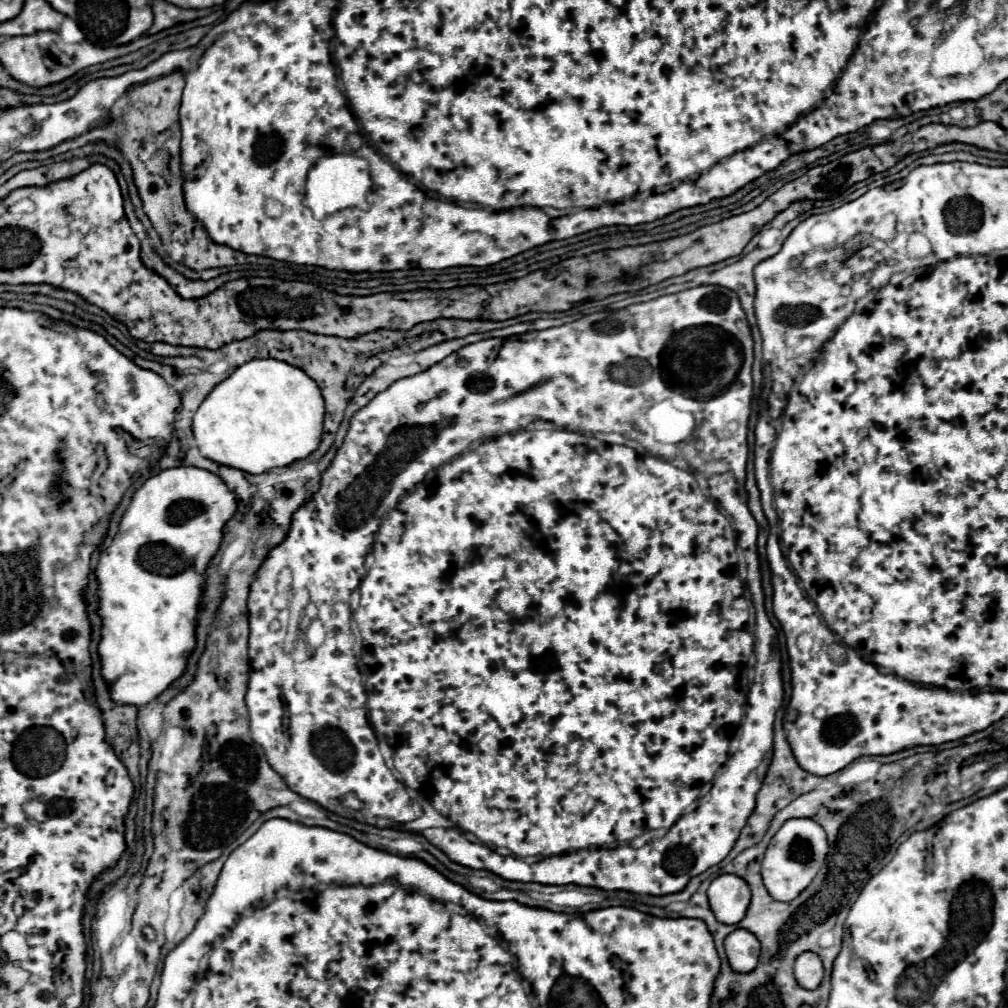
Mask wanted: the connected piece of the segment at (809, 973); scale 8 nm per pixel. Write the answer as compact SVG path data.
M802 952L794 964L794 976L802 988L806 990L818 988L824 978L824 966L820 956L814 952Z

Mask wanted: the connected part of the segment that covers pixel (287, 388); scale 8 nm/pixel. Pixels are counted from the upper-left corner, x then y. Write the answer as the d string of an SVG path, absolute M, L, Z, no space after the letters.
M250 360L238 366L200 404L192 430L200 452L224 466L262 474L310 456L324 434L324 396L300 368L280 360Z

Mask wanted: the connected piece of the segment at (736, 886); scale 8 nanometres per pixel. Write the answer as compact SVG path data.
M720 874L708 888L708 900L718 922L738 924L750 906L750 888L736 874Z

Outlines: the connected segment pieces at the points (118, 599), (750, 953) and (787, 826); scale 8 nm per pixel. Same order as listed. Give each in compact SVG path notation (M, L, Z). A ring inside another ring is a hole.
M192 466L162 470L134 492L132 502L122 516L118 534L114 536L112 546L100 556L96 568L100 580L98 614L102 618L98 654L102 658L102 676L110 686L114 702L146 706L186 672L188 656L196 648L196 616L204 598L206 568L216 556L224 538L224 526L236 516L238 504L240 498L220 476Z
M736 928L732 934L728 934L724 946L732 970L752 972L756 968L760 958L760 942L752 932L744 928Z
M792 818L784 822L784 826L772 838L762 862L762 878L770 896L780 902L792 902L802 890L810 886L818 870L824 866L828 850L830 846L826 832L818 822L810 818Z

